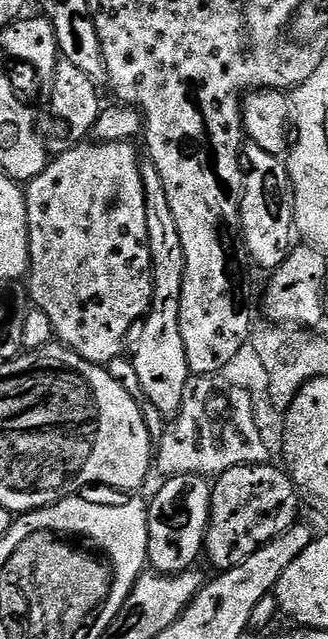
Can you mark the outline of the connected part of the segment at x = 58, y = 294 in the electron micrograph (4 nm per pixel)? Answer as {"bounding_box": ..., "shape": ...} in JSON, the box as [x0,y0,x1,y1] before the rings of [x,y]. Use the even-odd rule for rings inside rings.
{"bounding_box":[24,140,153,366],"shape":[[[96,140],[90,141],[90,146],[81,146],[85,144],[77,144],[77,147],[66,148],[62,154],[56,155],[50,161],[49,165],[45,167],[44,172],[39,176],[35,176],[35,180],[31,180],[24,187],[25,203],[27,204],[27,224],[29,225],[29,273],[27,275],[27,285],[29,288],[30,303],[36,309],[47,312],[47,320],[51,320],[51,328],[53,329],[56,341],[60,345],[67,346],[69,349],[75,351],[79,356],[83,356],[83,360],[87,360],[96,366],[105,366],[113,362],[121,354],[121,345],[125,342],[125,337],[144,319],[145,313],[149,310],[149,306],[153,303],[153,277],[151,276],[151,248],[147,240],[147,204],[145,203],[145,193],[143,192],[143,176],[141,175],[142,159],[137,158],[136,145],[133,142],[99,142]]]}

